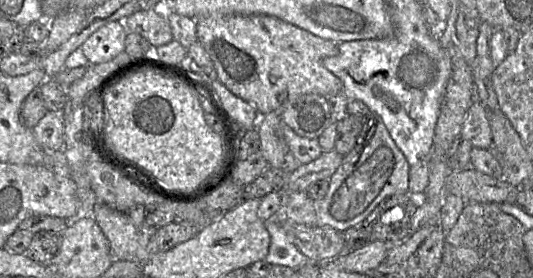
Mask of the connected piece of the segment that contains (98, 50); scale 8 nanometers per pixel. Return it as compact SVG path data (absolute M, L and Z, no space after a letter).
M112 21L92 33L80 47L89 64L108 62L124 52L127 32L123 21Z

